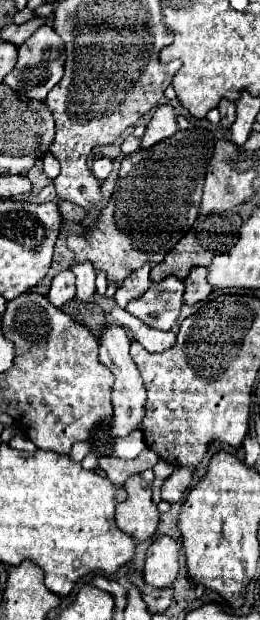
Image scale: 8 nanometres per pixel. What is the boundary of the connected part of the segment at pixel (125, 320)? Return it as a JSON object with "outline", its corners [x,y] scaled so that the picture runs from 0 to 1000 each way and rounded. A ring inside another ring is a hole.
{"outline":[[[435,497],[427,500],[435,513],[442,513],[442,523],[450,526],[481,526],[504,532],[512,545],[565,565],[565,568],[619,568],[619,565],[642,565],[673,555],[673,535],[627,535],[627,532],[604,532],[604,529],[581,529],[565,523],[550,523],[535,513],[504,510],[496,503],[465,500],[465,497]]]}

